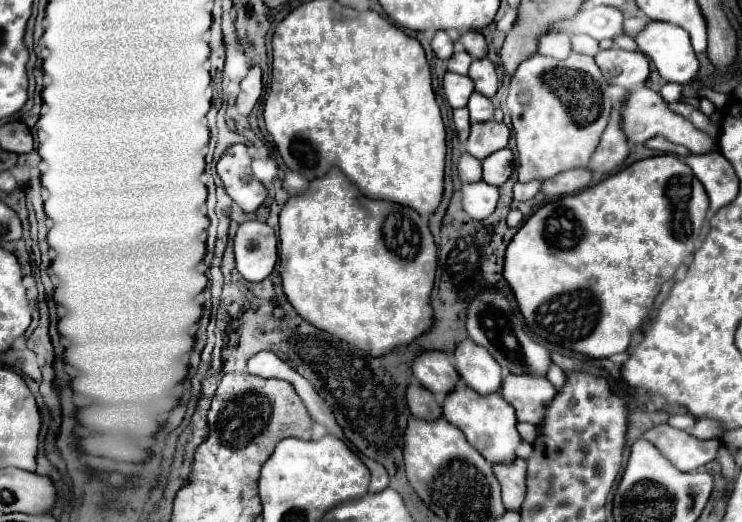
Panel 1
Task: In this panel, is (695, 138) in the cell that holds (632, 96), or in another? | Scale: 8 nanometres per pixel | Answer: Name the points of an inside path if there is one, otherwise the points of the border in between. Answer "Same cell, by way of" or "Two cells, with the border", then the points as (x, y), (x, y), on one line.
Same cell, by way of (670, 122)

